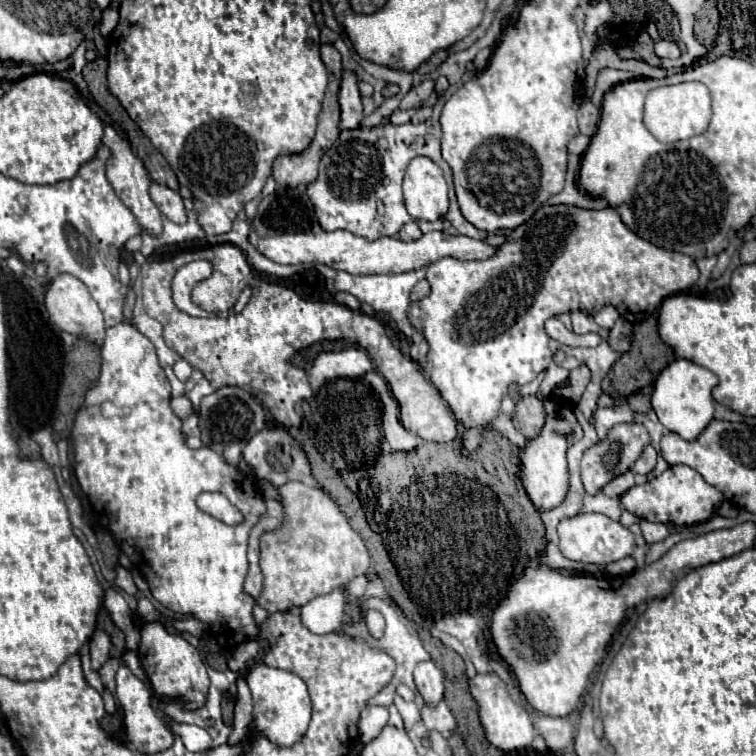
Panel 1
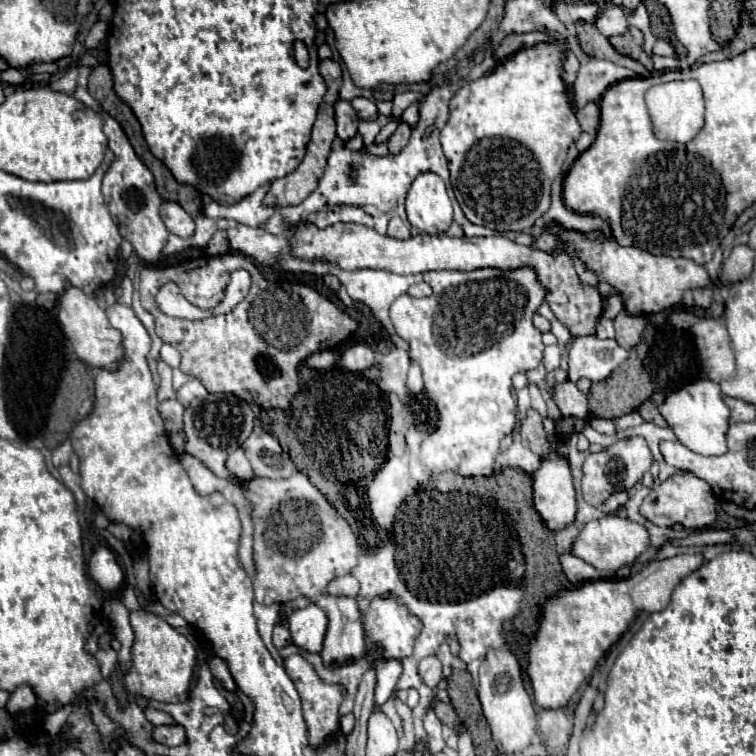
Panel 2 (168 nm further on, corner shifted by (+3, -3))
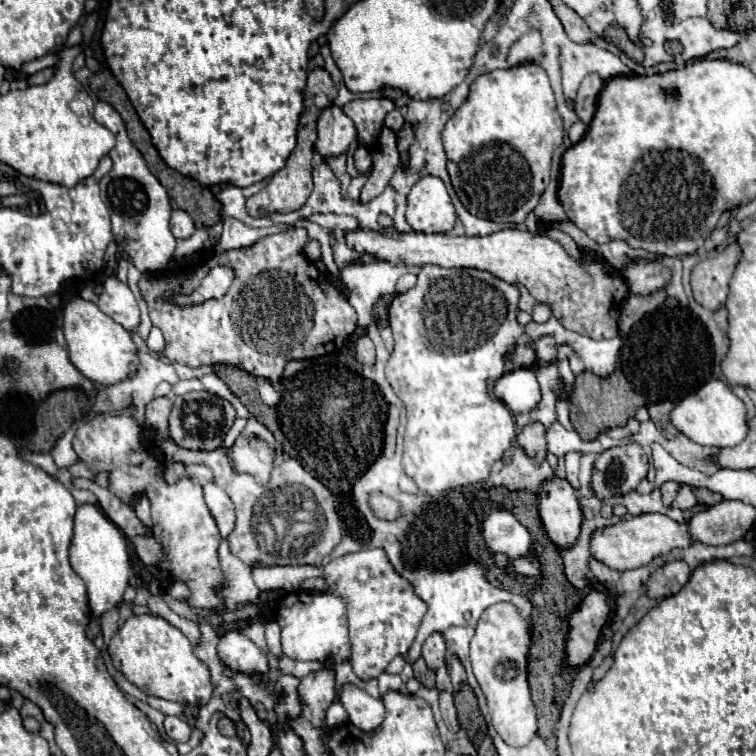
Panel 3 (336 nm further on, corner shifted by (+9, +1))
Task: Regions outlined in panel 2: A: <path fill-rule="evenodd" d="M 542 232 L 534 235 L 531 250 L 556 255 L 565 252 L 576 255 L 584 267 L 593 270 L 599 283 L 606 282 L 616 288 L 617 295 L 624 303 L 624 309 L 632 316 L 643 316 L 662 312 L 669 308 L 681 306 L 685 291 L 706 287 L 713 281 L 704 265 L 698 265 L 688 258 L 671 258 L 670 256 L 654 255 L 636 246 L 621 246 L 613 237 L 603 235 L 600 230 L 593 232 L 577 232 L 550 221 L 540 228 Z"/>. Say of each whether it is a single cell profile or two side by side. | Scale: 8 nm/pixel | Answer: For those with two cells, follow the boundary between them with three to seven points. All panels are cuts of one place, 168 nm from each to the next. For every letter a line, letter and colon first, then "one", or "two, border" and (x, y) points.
A: one

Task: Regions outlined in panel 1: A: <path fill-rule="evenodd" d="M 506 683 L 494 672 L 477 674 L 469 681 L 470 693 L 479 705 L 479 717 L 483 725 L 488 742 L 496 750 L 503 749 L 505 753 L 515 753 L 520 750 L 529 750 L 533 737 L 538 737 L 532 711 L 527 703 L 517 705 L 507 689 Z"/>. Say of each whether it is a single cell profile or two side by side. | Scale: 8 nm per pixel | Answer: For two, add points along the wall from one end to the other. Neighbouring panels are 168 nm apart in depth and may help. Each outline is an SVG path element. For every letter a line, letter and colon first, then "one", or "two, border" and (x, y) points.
A: one

